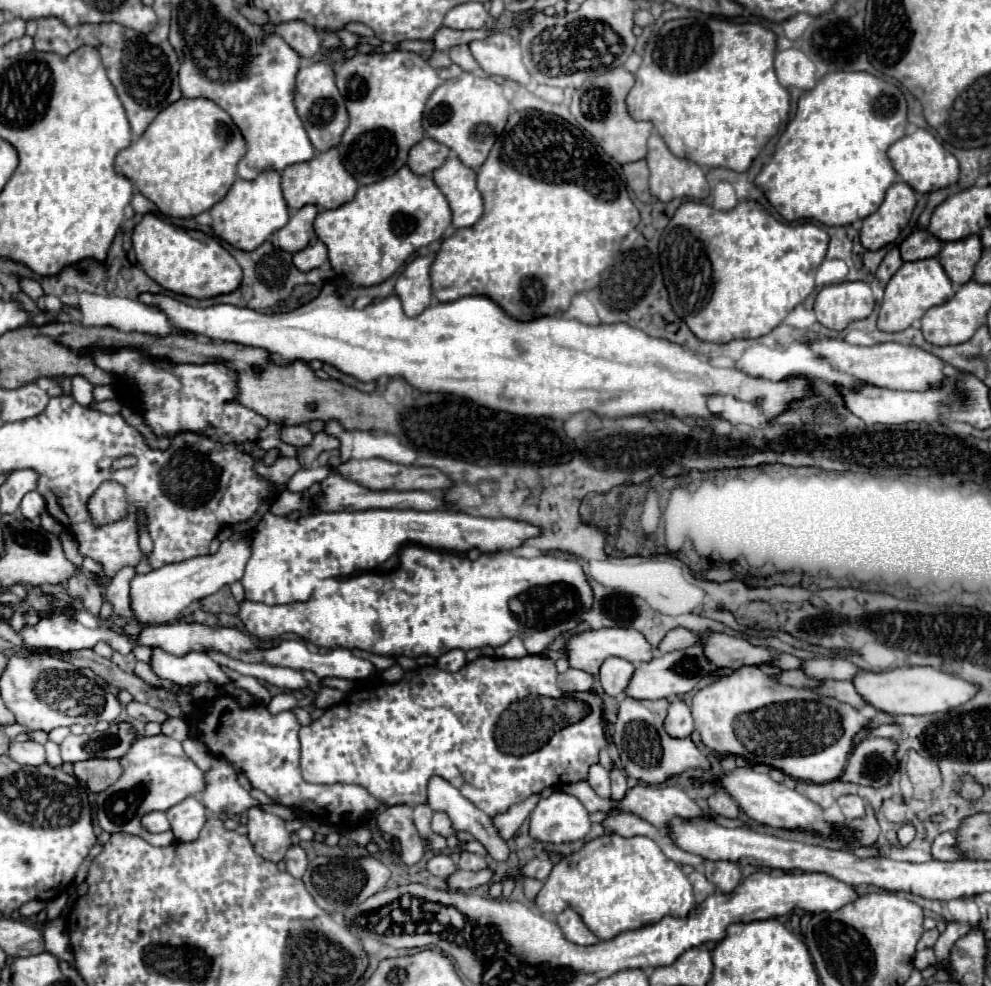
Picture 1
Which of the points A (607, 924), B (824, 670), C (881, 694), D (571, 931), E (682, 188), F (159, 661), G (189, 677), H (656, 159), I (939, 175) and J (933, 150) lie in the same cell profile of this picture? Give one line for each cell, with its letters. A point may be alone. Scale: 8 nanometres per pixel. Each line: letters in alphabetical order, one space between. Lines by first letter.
A
B
C
D
E H
F G
I J

